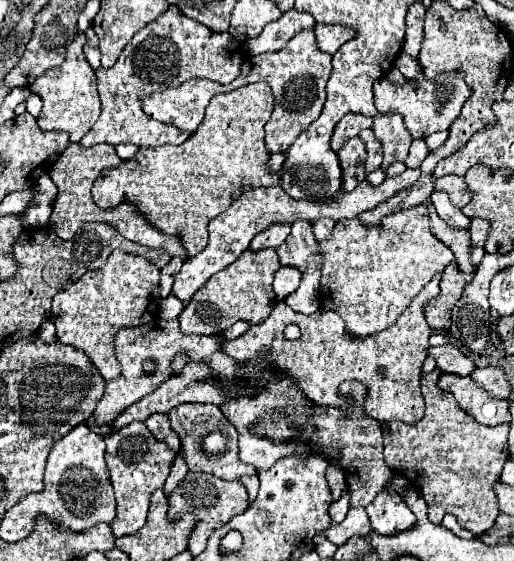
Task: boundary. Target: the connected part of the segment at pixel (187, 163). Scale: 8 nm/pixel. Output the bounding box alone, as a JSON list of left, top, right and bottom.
[92,83,278,257]

